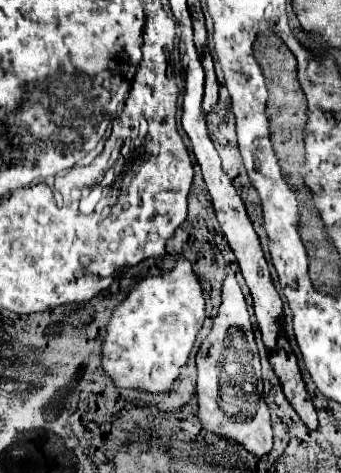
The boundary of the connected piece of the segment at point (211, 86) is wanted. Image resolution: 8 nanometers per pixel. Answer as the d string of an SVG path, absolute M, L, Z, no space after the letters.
M206 75L206 89L204 89L204 99L202 99L202 111L210 113L212 107L218 101L218 81L216 75Z

